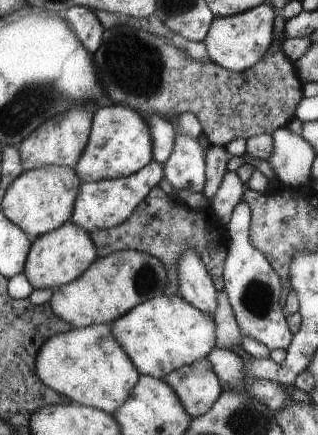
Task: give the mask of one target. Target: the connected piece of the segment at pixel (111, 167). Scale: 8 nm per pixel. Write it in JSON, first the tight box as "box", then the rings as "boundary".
{"box":[74,105,153,182],"boundary":[[[111,105],[95,111],[87,145],[74,168],[82,182],[94,182],[129,177],[143,169],[151,160],[153,139],[145,117],[136,109]]]}

